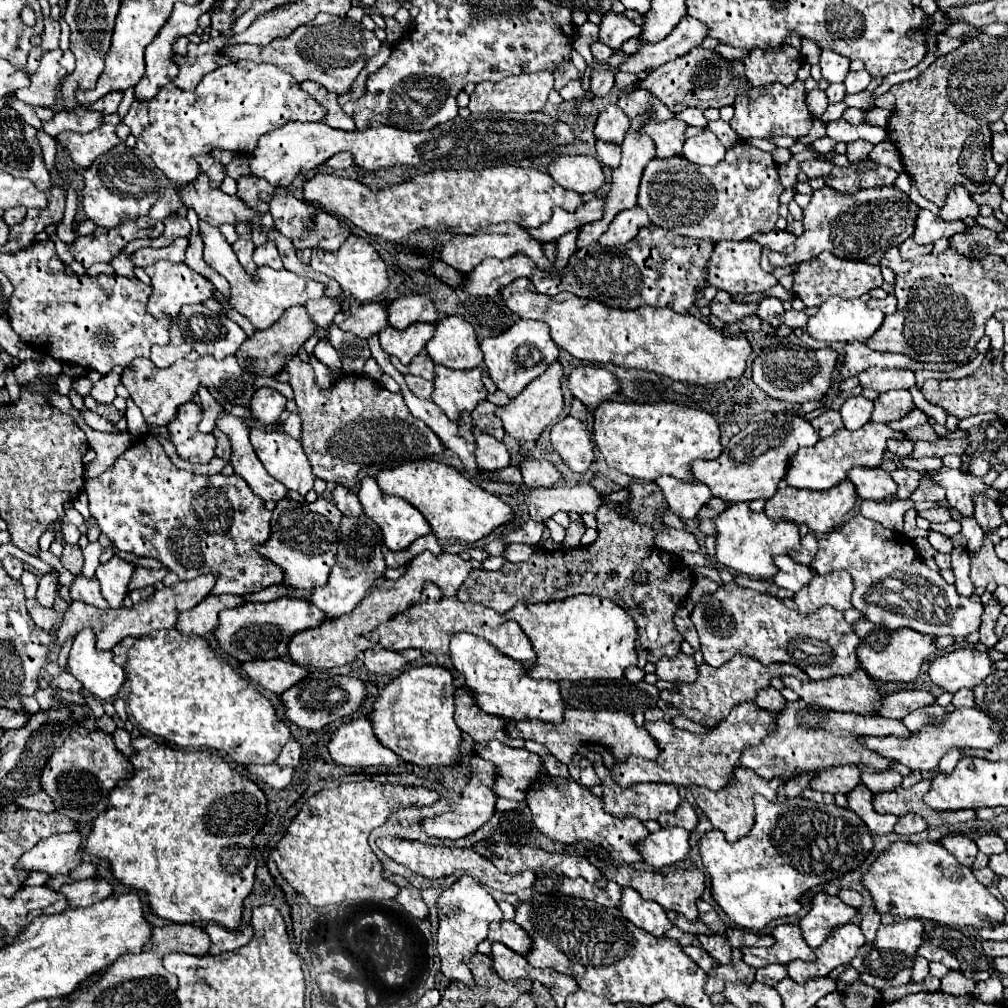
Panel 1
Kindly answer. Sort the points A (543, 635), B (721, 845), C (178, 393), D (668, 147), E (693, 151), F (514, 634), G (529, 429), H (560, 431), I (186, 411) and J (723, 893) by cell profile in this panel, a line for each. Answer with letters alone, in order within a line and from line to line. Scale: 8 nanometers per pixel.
A
B J
C
D
E
F
G
H
I

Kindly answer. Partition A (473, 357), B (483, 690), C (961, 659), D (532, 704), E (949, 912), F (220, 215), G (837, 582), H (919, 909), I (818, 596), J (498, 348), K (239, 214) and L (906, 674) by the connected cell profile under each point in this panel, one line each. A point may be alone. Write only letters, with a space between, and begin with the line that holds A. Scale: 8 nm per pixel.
A
B D
C
E H
F K
G I
J
L

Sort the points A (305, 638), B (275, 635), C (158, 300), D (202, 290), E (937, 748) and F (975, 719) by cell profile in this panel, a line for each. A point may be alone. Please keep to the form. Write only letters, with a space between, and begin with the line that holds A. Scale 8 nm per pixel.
A
B
C D
E F

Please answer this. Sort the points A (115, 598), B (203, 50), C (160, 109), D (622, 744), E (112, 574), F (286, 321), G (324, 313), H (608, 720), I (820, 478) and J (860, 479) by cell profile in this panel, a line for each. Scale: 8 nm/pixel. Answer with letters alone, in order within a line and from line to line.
A E
B
C
D H
F
G
I
J

